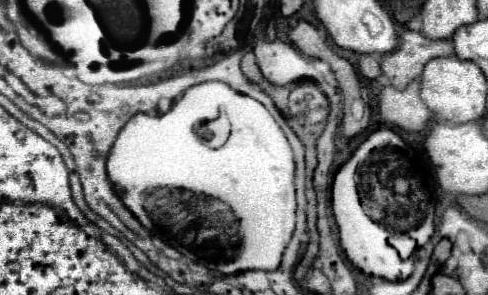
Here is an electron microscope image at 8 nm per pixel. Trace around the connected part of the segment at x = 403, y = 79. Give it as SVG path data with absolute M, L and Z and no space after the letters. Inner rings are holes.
M405 31L399 37L397 49L381 59L381 69L395 89L405 89L409 81L421 75L429 59L449 55L453 55L449 39L429 39L419 31Z

